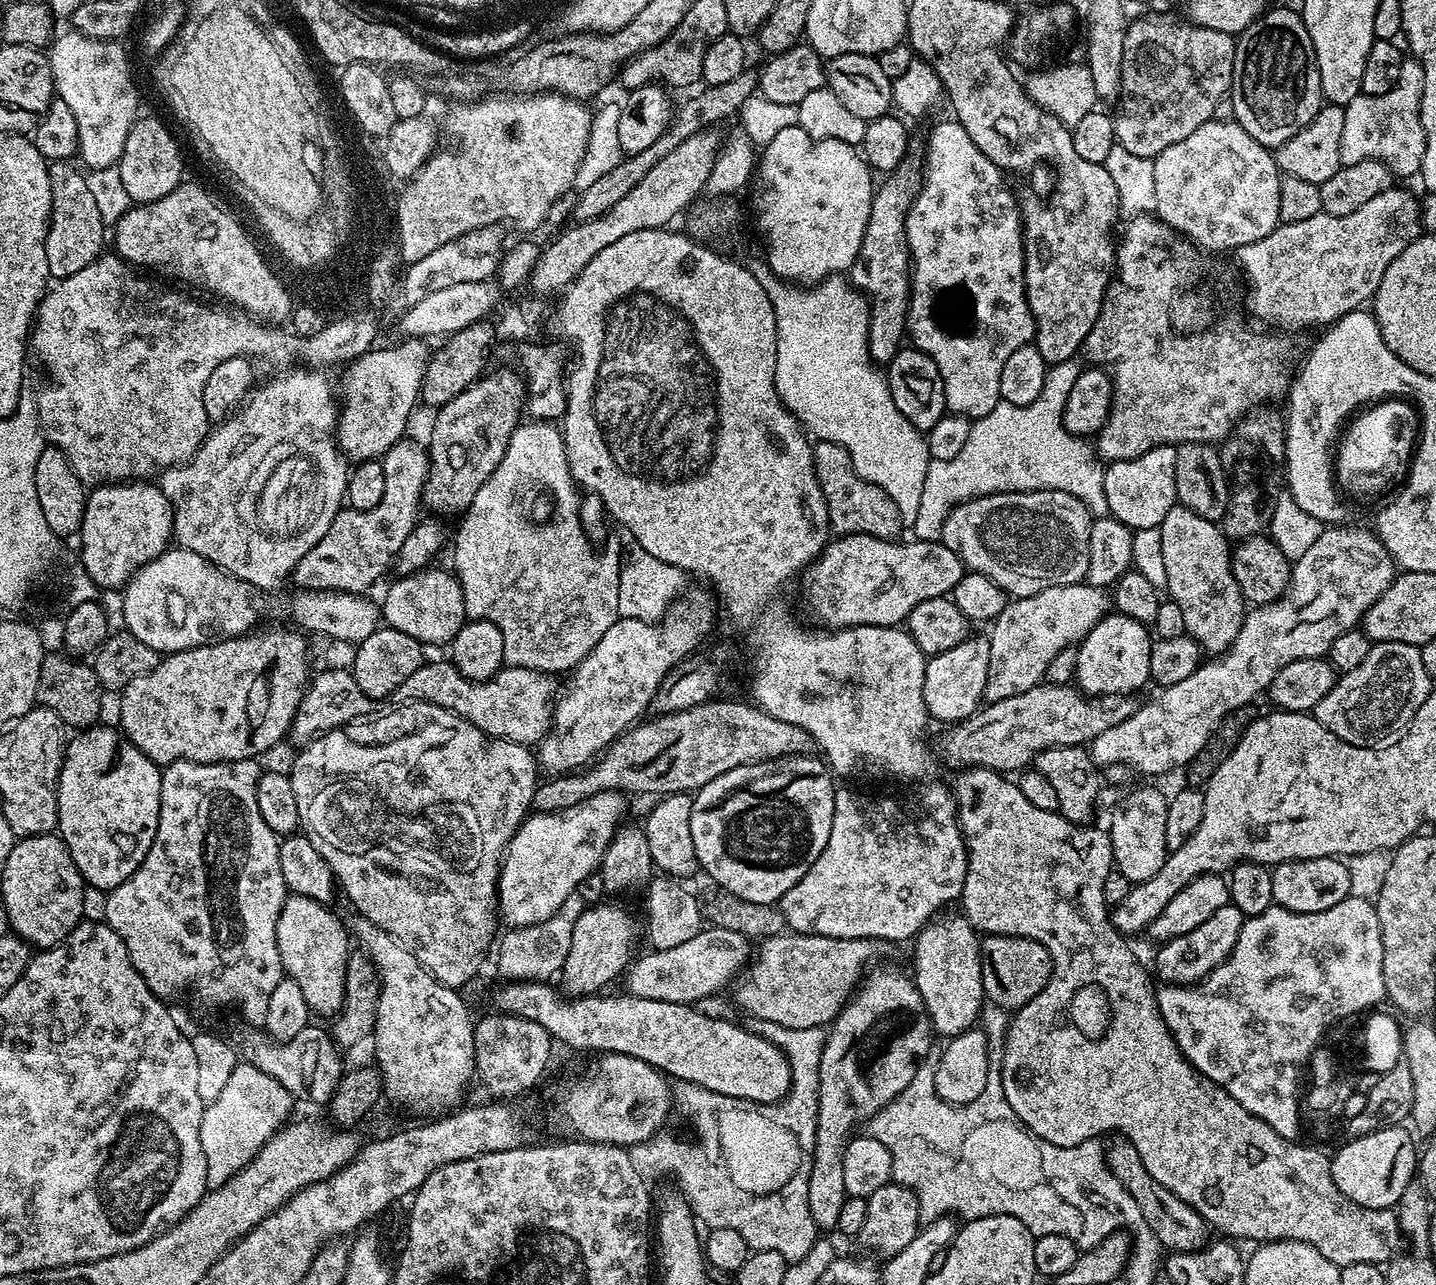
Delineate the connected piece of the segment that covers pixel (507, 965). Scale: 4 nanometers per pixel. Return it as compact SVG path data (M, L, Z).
M572 895L566 898L566 902L562 902L560 909L554 913L550 918L546 918L537 924L531 924L525 928L514 928L505 931L504 941L503 936L499 941L500 957L497 958L496 964L500 967L500 972L504 975L503 979L508 982L515 982L518 980L539 980L541 982L547 981L548 976L552 976L563 969L566 962L566 954L570 950L570 942L574 934L574 926L578 922L578 918L584 913L586 905L582 902L582 898L578 895Z

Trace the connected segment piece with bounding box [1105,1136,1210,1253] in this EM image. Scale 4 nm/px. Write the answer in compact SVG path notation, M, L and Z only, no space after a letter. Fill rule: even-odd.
M1121 1136L1113 1137L1105 1149L1105 1160L1108 1168L1127 1188L1127 1192L1138 1202L1139 1210L1142 1212L1143 1220L1150 1226L1151 1232L1158 1238L1161 1247L1168 1252L1197 1252L1207 1247L1210 1237L1210 1226L1198 1213L1182 1202L1177 1195L1171 1194L1160 1182L1157 1182L1149 1174L1138 1150L1134 1149L1132 1143Z

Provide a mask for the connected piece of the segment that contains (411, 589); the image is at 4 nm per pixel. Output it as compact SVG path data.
M436 567L393 579L382 601L383 623L402 634L410 634L410 638L414 638L421 646L451 645L458 630L466 622L464 595L459 579L451 571L443 572Z

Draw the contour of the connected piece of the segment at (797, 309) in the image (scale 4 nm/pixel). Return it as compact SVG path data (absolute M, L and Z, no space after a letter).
M840 274L829 276L811 286L797 286L792 282L772 278L767 281L766 287L778 326L776 389L781 402L817 441L829 440L846 449L854 462L854 470L858 470L866 482L890 494L890 502L898 506L901 525L911 526L914 518L918 518L922 485L926 483L930 459L928 441L925 433L919 432L910 426L910 422L906 422L906 418L902 418L898 406L894 406L885 373L868 353L870 305L863 291Z

